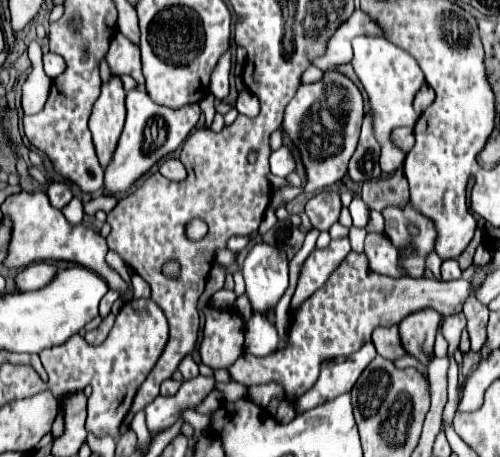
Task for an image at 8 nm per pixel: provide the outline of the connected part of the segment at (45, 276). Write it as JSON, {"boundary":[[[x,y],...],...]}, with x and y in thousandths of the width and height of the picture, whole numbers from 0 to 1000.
{"boundary":[[[96,573],[64,578],[32,604],[32,626],[40,635],[80,635],[108,608],[112,595],[116,595],[116,586],[108,578],[96,578]]]}

